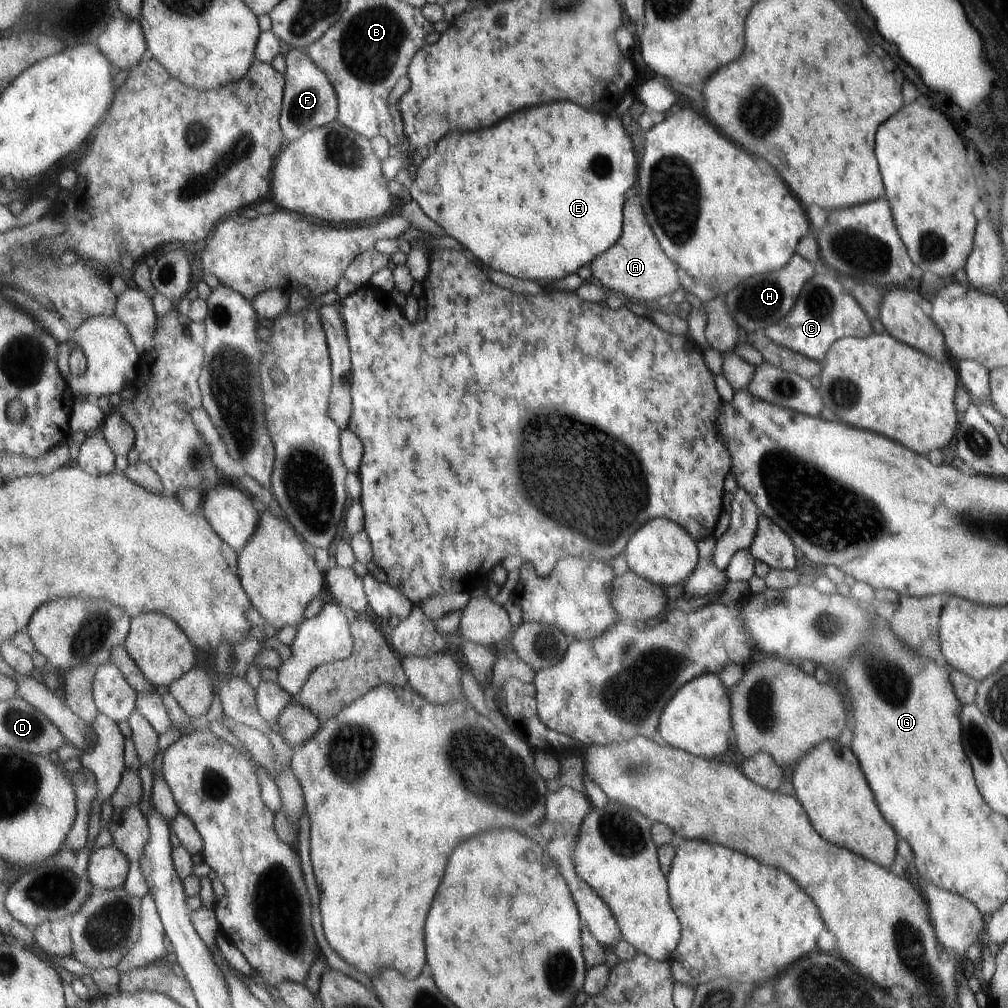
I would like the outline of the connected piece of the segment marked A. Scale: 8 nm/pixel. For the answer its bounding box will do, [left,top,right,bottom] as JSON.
[591,188,683,304]

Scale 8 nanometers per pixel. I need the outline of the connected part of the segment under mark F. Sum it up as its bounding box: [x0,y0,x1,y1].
[281,49,341,140]

